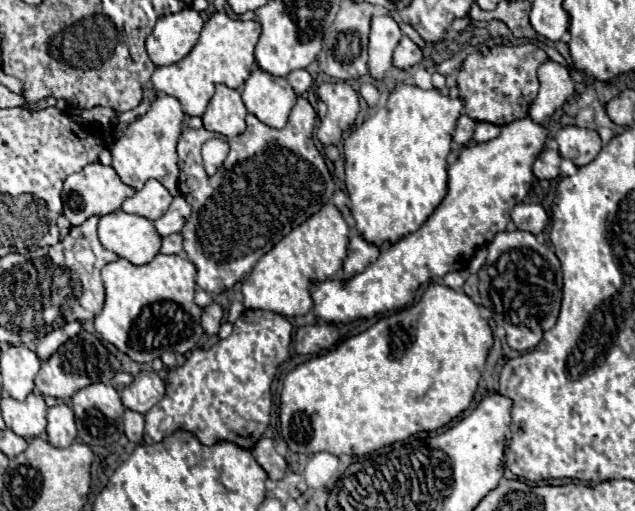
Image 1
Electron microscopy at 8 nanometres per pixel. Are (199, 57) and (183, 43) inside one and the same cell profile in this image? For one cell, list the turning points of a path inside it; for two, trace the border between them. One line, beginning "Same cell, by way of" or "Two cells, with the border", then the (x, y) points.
Two cells, with the border (157, 67), (176, 64), (176, 62), (180, 62), (182, 58), (185, 58), (192, 51), (196, 42), (198, 42), (200, 32), (205, 23)

